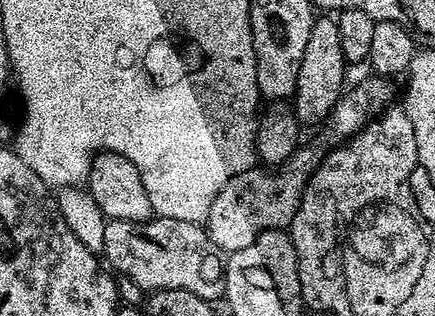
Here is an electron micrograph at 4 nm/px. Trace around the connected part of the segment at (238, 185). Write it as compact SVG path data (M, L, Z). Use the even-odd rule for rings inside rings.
M300 146L284 164L274 170L267 166L252 166L241 174L229 178L225 186L213 198L205 227L209 238L225 254L245 250L262 232L286 229L293 222L299 204L303 200L303 191L307 189L312 174L319 166L321 152L315 148Z

